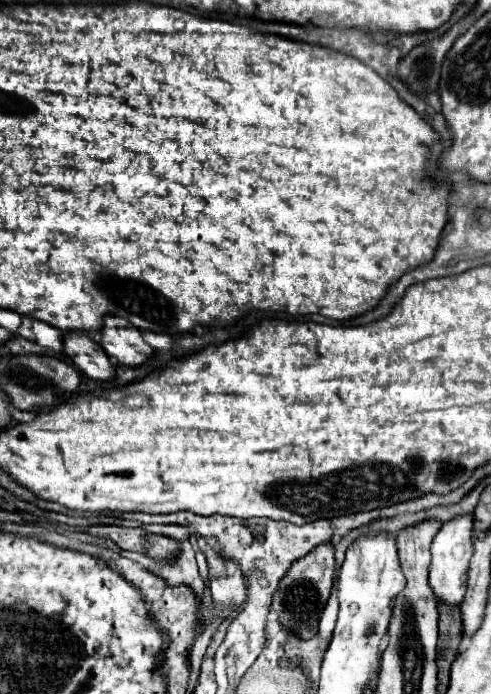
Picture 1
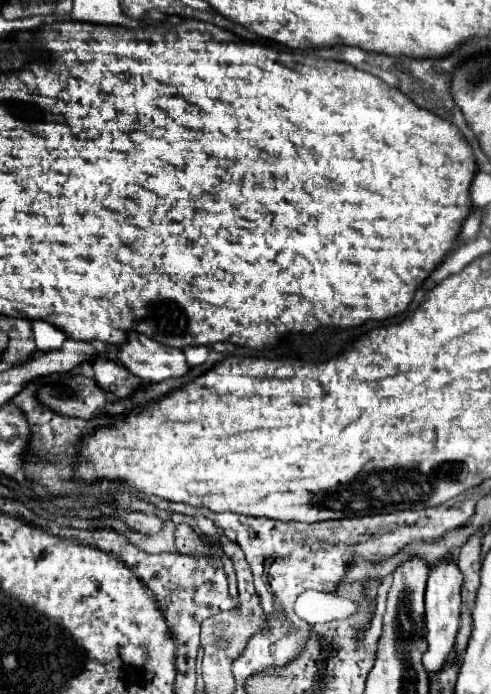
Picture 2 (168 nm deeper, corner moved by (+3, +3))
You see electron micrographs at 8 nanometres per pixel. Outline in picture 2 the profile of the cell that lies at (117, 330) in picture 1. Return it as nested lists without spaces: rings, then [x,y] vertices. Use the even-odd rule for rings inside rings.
[[[130,332],[128,342],[118,348],[118,360],[134,376],[148,382],[182,378],[190,370],[182,350],[164,346],[136,332]]]

